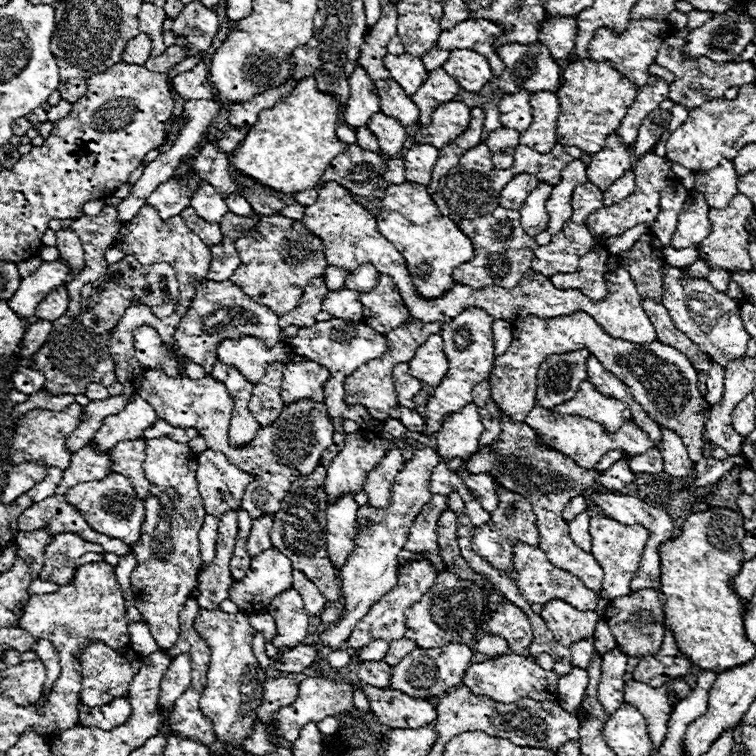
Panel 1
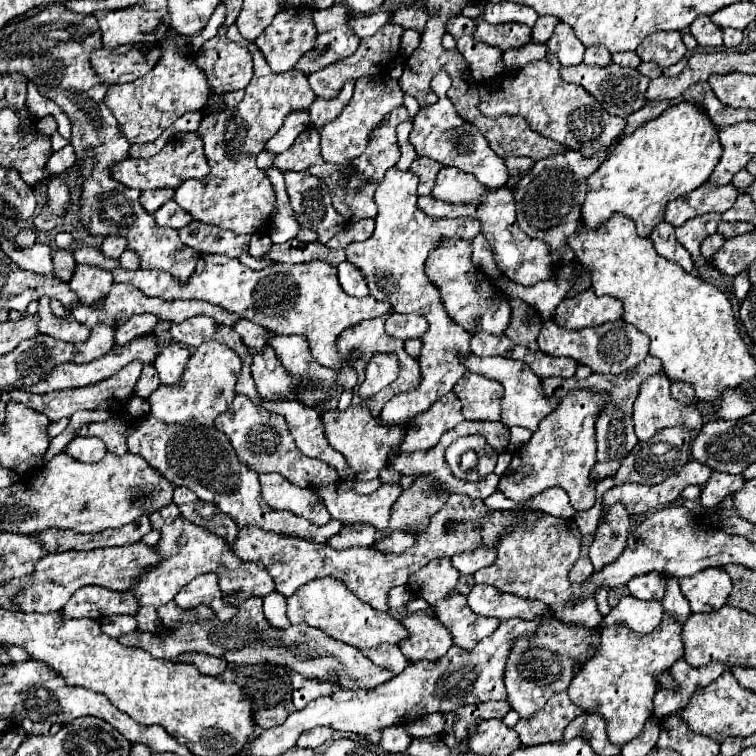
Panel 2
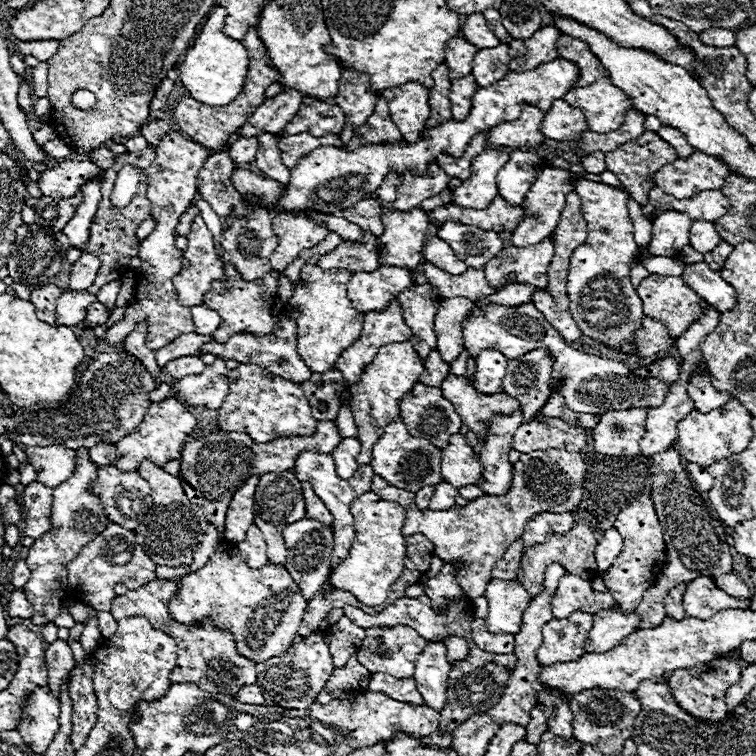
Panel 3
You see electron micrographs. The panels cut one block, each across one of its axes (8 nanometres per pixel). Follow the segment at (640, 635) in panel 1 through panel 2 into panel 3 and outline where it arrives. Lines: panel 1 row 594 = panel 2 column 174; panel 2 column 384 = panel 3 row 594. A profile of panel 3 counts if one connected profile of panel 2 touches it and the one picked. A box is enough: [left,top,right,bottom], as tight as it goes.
[664,582,686,620]

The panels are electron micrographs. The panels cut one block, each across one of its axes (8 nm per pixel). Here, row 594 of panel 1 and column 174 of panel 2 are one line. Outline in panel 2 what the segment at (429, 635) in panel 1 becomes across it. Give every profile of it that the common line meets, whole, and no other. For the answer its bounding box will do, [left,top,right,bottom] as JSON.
[126,416,342,542]

